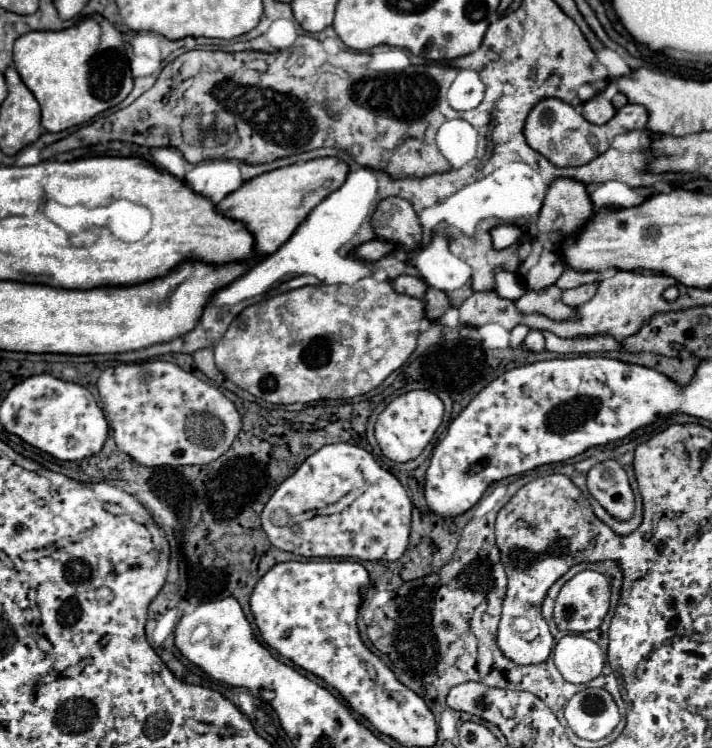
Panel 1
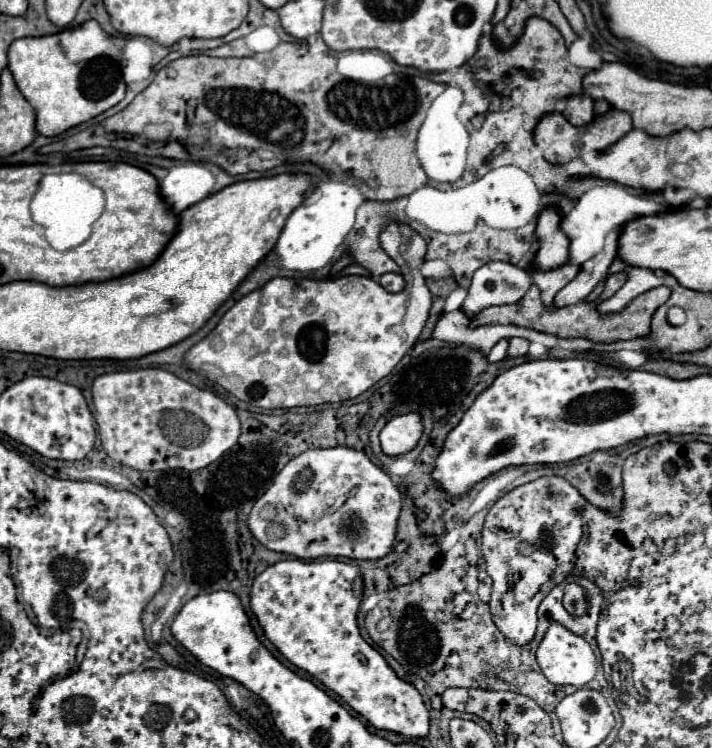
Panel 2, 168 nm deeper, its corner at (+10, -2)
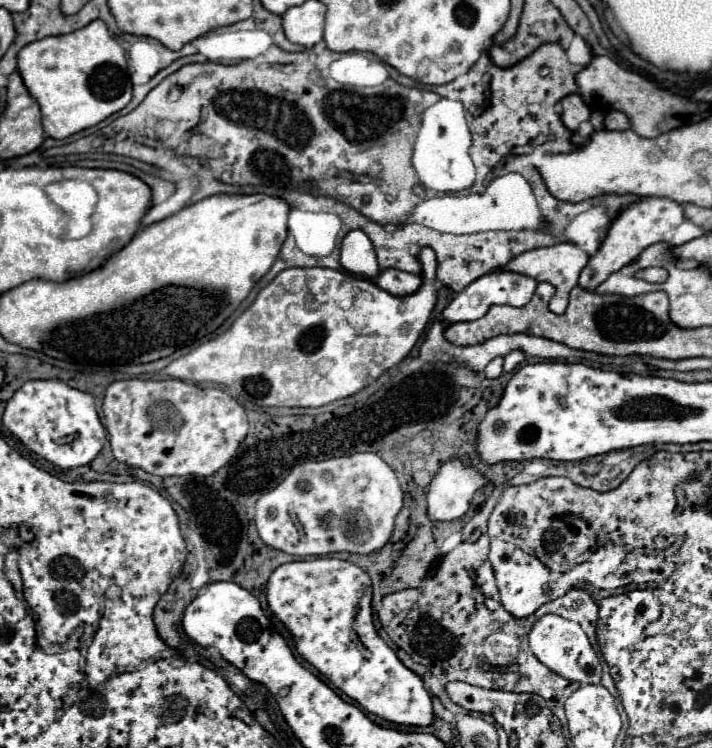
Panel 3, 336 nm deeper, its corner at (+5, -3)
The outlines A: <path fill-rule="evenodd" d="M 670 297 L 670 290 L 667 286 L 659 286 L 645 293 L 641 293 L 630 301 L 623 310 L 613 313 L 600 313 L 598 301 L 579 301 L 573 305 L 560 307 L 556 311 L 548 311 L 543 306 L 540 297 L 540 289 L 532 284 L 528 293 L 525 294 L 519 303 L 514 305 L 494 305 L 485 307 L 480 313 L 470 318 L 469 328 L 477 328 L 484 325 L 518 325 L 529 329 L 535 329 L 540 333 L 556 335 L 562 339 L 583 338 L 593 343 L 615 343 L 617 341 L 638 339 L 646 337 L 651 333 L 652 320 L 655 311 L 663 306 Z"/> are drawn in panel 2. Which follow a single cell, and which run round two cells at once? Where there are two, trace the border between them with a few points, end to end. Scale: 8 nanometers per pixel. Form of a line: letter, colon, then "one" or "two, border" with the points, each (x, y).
A: one

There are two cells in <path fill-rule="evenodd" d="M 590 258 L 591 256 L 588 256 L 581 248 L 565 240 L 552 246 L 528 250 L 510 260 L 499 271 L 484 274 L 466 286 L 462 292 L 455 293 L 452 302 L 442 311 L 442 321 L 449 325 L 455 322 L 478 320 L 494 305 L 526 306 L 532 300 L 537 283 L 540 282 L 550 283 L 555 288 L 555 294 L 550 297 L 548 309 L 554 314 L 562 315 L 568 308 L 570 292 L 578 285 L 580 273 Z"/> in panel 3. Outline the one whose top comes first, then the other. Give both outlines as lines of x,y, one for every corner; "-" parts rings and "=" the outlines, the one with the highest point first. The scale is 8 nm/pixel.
561,240
560,243
552,246
544,246
543,248
536,248
535,250
528,250
528,252
519,254
500,270
525,274
530,276
530,278
534,278
537,283
550,283
555,288
555,294
550,297
548,309
554,314
562,315
568,308
570,292
578,285
580,273
588,264
590,258
591,256
588,256
586,252
583,252
581,248
578,248
572,242
=
493,271
471,282
462,292
455,293
452,302
442,311
442,321
446,325
455,322
470,322
486,315
494,305
507,305
514,307
526,306
537,288
537,281
525,274
513,271

